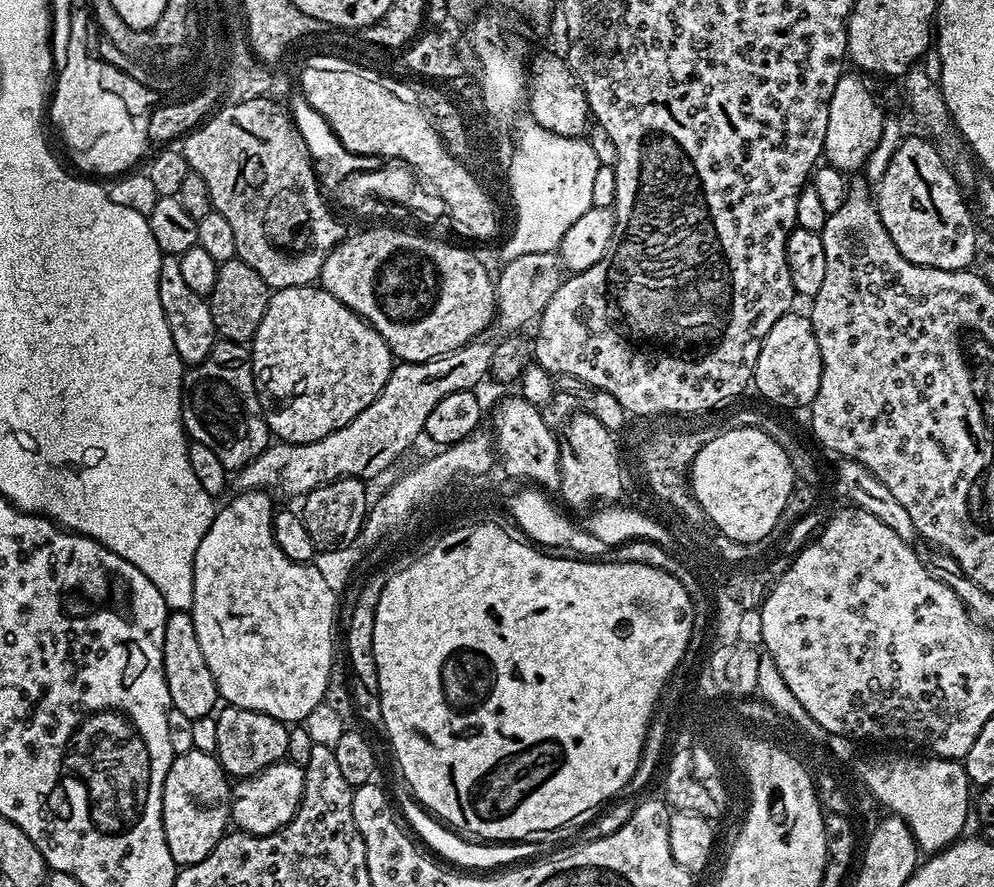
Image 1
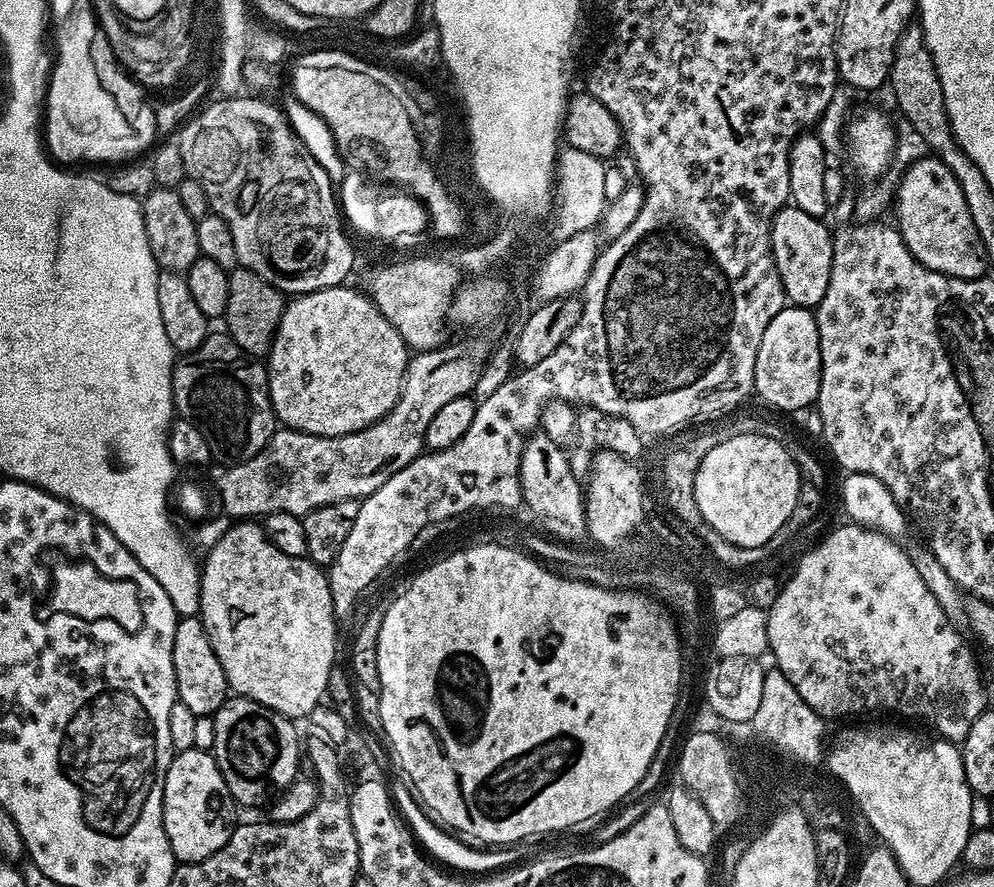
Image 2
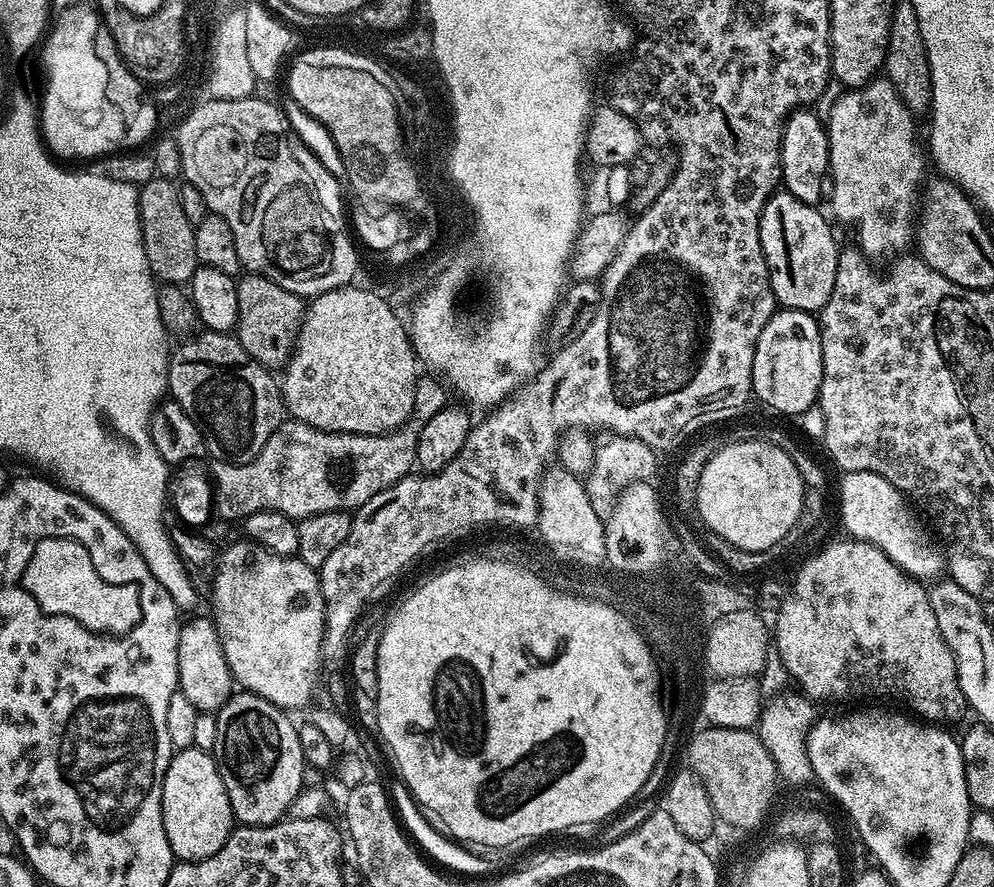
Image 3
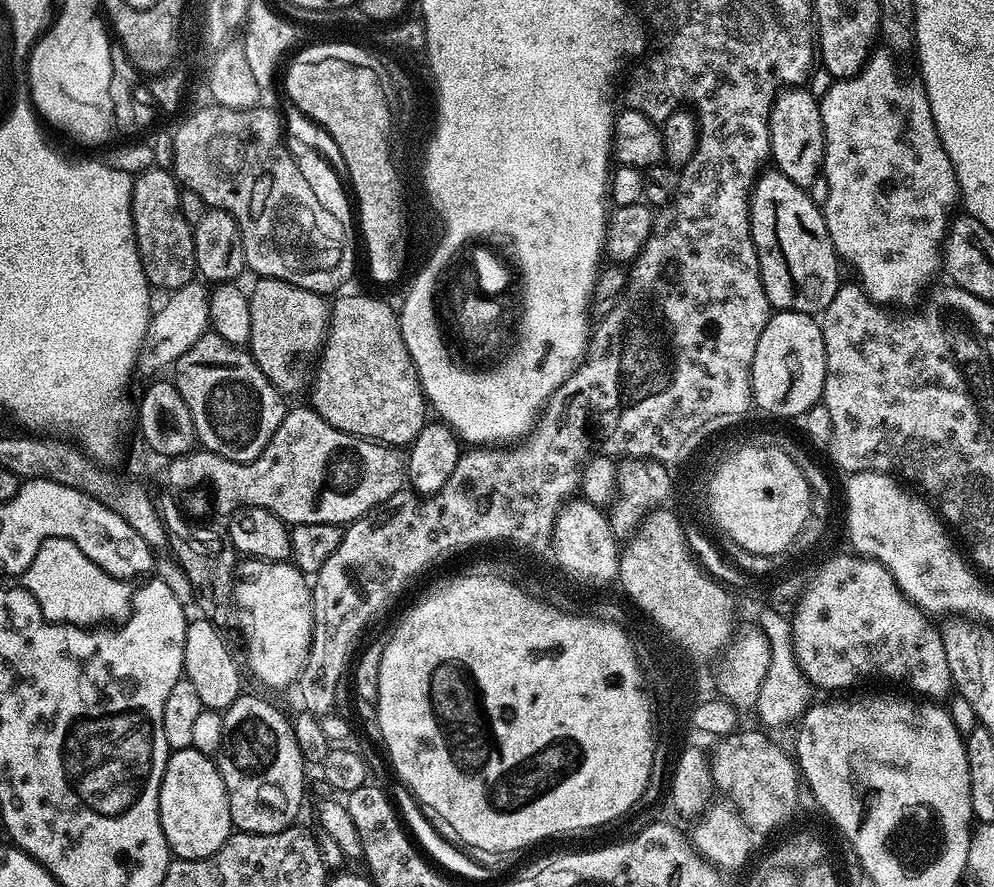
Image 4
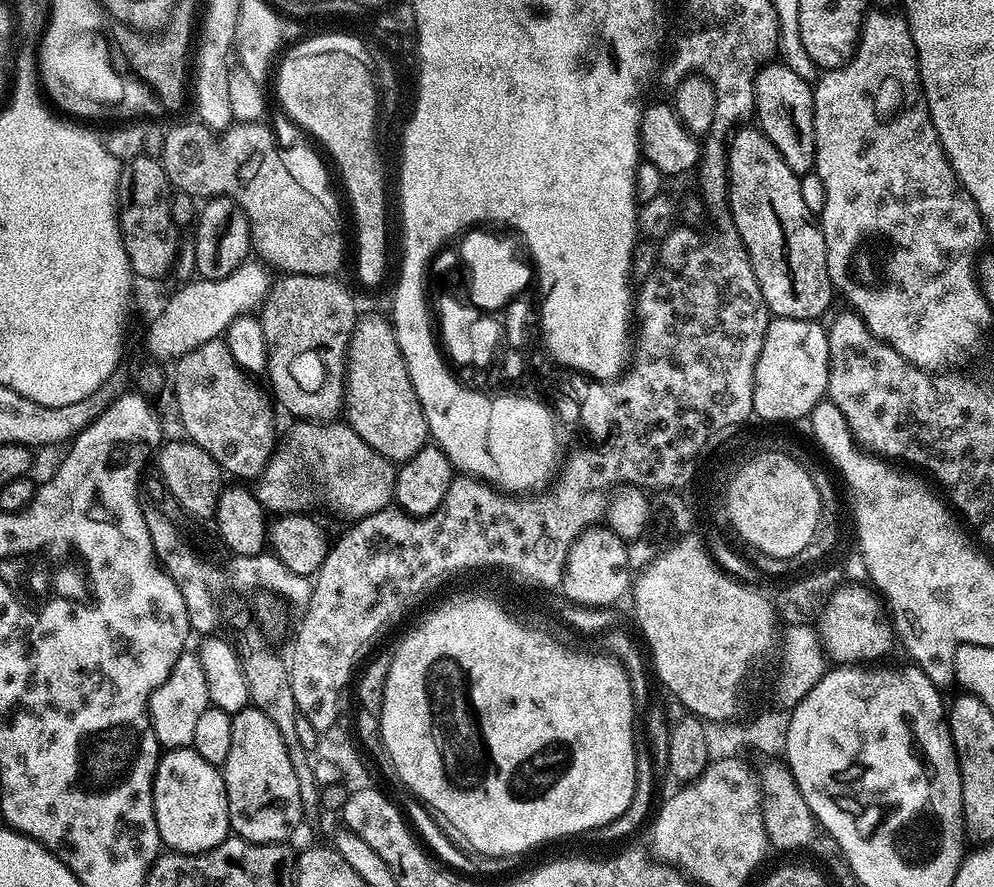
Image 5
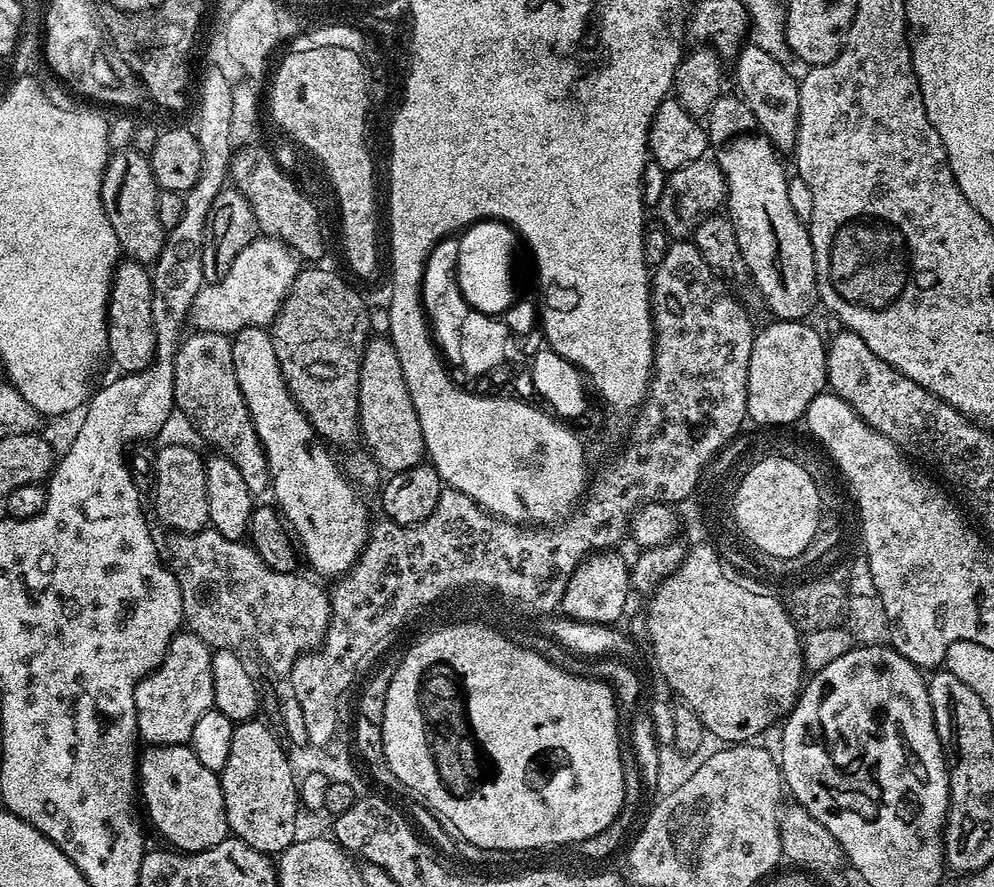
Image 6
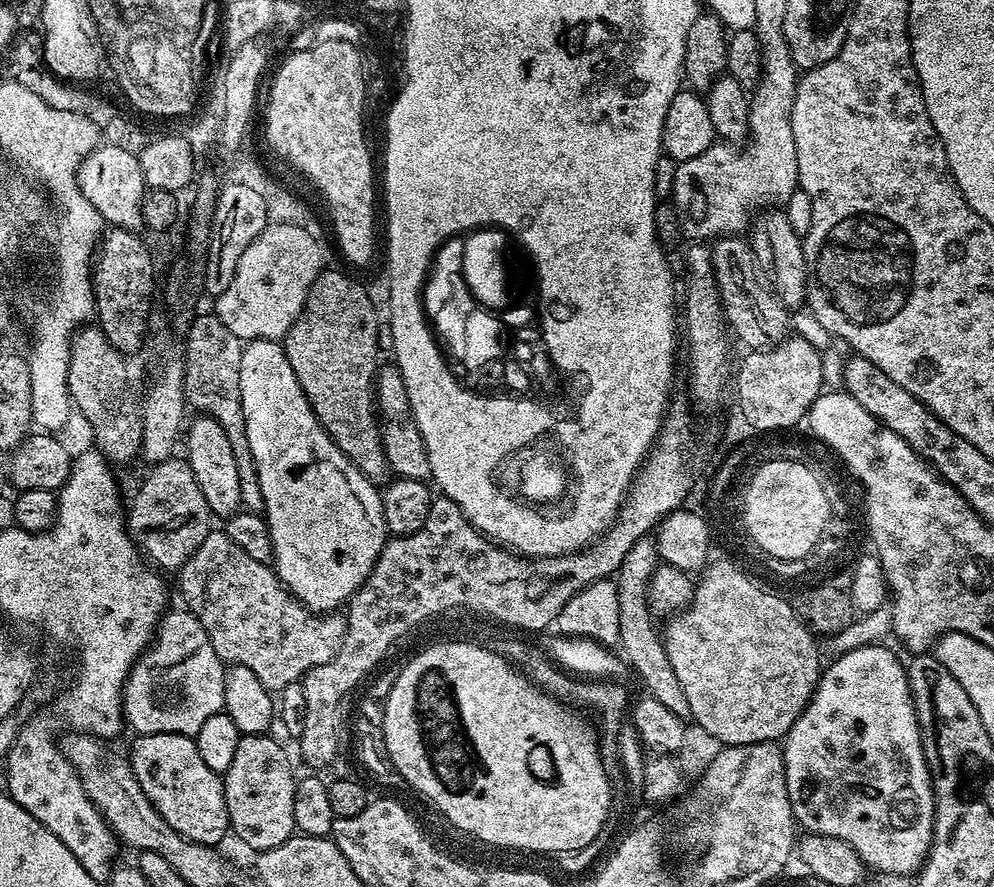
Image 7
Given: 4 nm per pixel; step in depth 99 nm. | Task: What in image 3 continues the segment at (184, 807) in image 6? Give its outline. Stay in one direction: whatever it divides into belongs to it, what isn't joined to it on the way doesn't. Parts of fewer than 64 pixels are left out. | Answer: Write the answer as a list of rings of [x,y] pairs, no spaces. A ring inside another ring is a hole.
[[[182,748],[173,755],[162,786],[162,822],[170,850],[177,861],[187,862],[218,854],[232,833],[234,817],[222,774],[213,753]]]

